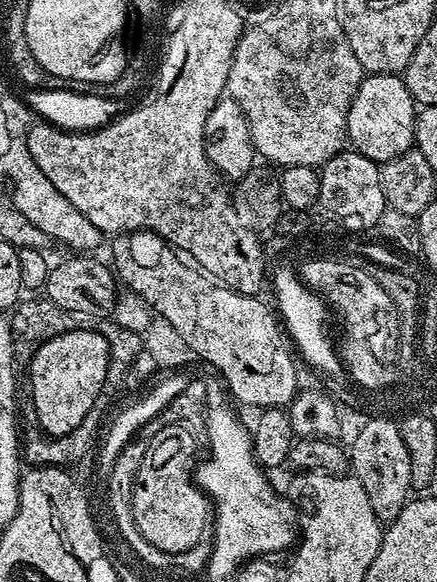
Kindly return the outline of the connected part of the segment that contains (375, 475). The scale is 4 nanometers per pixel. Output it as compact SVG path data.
M369 417L350 447L351 474L362 485L362 489L366 489L366 497L370 497L370 509L374 509L382 525L392 523L398 513L402 513L414 491L410 481L410 453L406 453L406 441L402 441L400 424L395 418L387 418Z

